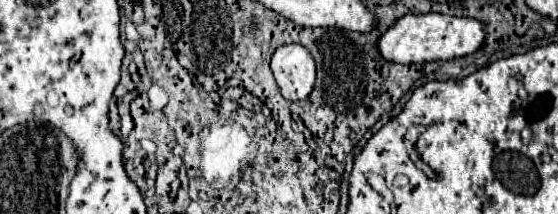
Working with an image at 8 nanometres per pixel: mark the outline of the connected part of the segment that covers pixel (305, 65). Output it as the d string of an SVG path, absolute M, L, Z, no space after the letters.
M285 44L277 48L271 70L287 100L303 100L315 86L315 60L305 46Z

